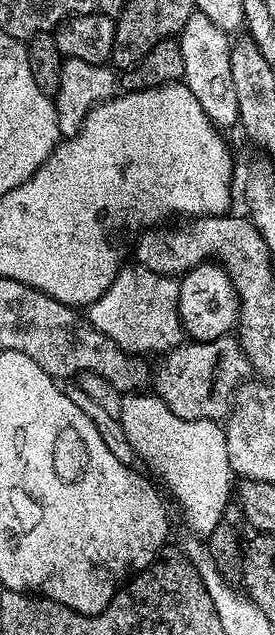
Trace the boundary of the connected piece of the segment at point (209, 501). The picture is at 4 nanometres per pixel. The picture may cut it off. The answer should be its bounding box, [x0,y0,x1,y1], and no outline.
[119,391,235,539]

